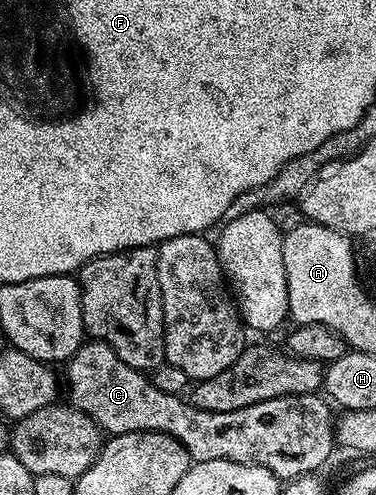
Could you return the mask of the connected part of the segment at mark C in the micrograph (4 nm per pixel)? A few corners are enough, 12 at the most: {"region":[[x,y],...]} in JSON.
{"region":[[87,340],[69,402],[113,436],[167,433],[194,461],[279,479],[317,474],[336,449],[318,393],[236,411],[164,395]]}

